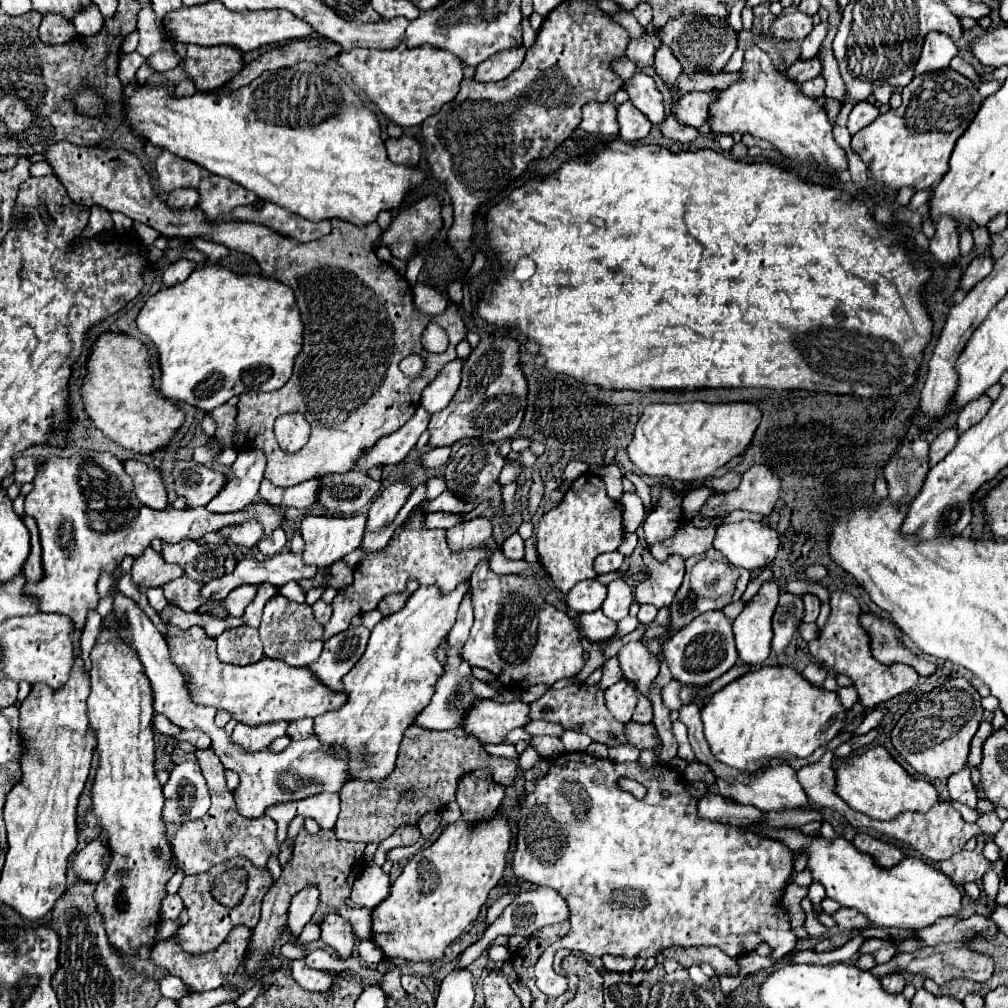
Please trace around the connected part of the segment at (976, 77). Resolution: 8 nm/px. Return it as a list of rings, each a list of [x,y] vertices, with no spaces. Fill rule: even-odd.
[[[954,57],[954,61],[950,63],[950,67],[956,69],[958,73],[962,73],[964,77],[968,77],[970,81],[974,81],[976,85],[980,85],[980,73],[968,61],[964,61],[962,57]]]

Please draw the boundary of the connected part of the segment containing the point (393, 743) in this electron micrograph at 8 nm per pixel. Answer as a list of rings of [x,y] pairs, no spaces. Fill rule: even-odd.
[[[470,581],[460,583],[454,591],[442,593],[438,585],[420,585],[406,601],[406,605],[394,613],[384,617],[370,635],[368,647],[360,661],[352,667],[352,671],[344,677],[344,689],[348,691],[348,701],[338,711],[328,711],[314,719],[314,735],[322,741],[338,741],[348,749],[350,769],[358,781],[380,781],[394,769],[394,761],[398,755],[400,741],[404,731],[414,723],[416,715],[430,703],[434,695],[434,685],[442,675],[442,663],[436,659],[436,649],[448,637],[450,629],[456,623],[458,607],[464,595],[470,589]]]

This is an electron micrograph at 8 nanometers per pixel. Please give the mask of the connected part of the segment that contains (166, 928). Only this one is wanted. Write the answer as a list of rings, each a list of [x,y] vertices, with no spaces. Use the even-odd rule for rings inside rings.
[[[160,921],[160,925],[158,925],[158,935],[156,935],[156,939],[154,941],[160,941],[160,939],[168,939],[176,929],[180,927],[180,923],[178,921]]]

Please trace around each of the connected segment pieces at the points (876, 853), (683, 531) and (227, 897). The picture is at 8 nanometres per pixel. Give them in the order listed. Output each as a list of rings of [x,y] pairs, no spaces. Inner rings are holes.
[[[858,833],[854,839],[854,847],[860,849],[862,853],[870,855],[874,865],[878,865],[882,869],[892,869],[894,865],[898,865],[906,857],[906,853],[898,845],[876,839],[868,833]]]
[[[684,521],[674,537],[654,543],[650,547],[650,553],[656,561],[663,562],[670,555],[678,554],[684,559],[692,555],[700,555],[712,547],[712,539],[716,533],[716,525],[710,525],[706,529],[696,529],[690,521]]]
[[[238,867],[224,871],[212,881],[210,893],[224,907],[236,907],[246,893],[246,871]]]

